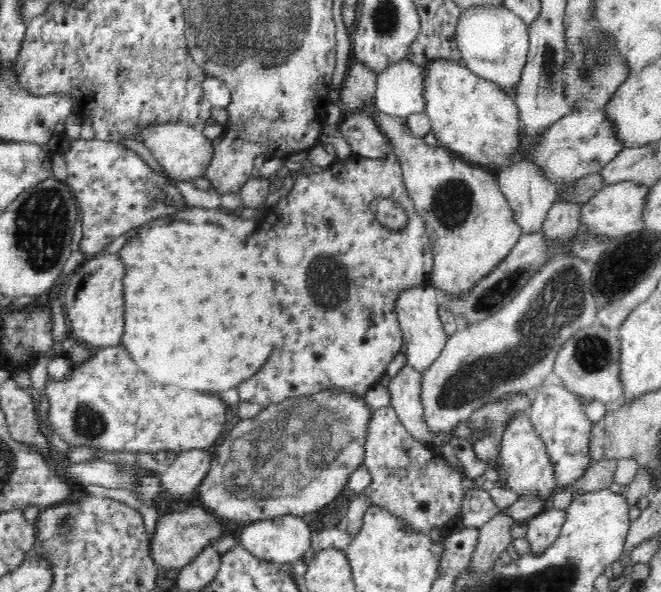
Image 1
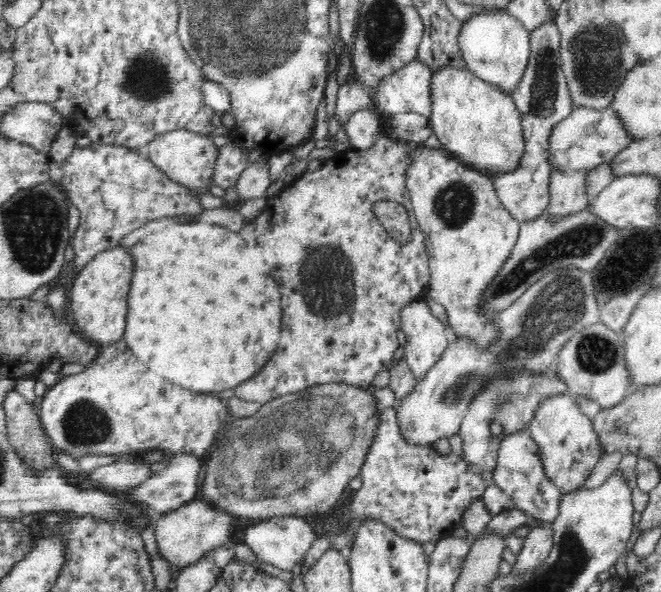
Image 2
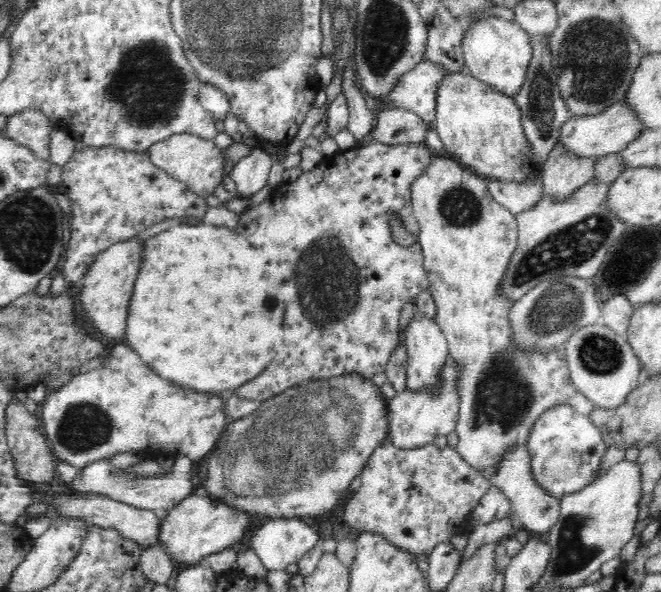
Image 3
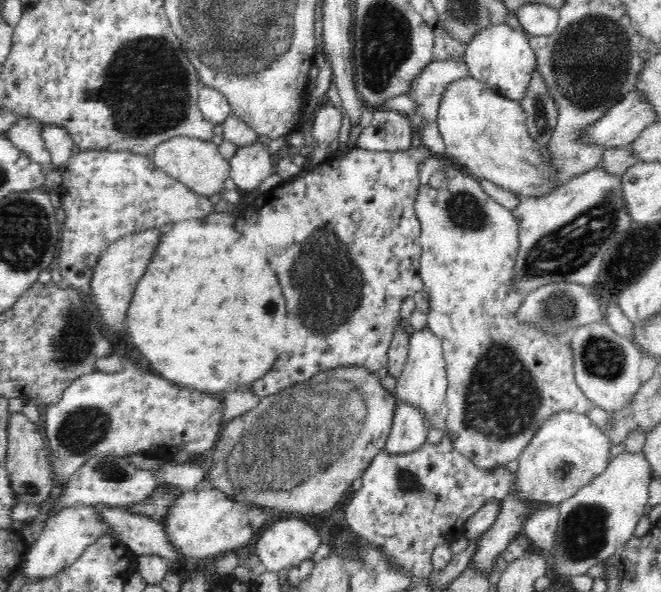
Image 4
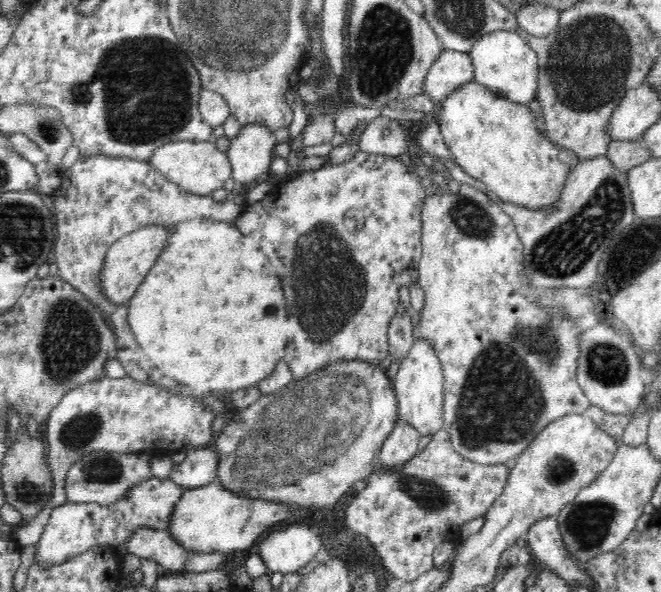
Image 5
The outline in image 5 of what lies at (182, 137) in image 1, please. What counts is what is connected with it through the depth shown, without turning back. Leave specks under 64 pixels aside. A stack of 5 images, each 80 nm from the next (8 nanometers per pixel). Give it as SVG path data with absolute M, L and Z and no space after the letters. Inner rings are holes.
M209 140L178 141L160 146L151 156L149 163L173 185L180 186L185 193L197 196L210 197L212 192L224 188L225 182L231 177L231 165L227 154Z

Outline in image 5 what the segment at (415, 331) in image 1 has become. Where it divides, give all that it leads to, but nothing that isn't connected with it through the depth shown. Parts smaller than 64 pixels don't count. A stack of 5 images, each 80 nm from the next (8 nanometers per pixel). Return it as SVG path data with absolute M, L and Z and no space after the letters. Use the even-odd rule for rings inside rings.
M415 340L410 347L406 358L401 361L398 372L394 380L394 389L398 400L399 422L409 424L416 429L419 436L436 435L443 428L443 401L444 401L444 375L440 366L440 361L436 358L436 353L425 340Z

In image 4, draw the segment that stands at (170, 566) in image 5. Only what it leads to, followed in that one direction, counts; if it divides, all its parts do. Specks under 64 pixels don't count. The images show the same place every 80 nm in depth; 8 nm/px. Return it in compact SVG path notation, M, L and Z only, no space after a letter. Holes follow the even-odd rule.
M99 505L99 517L112 530L118 530L119 539L128 550L137 555L158 555L177 566L184 562L179 550L168 540L164 523L152 517L130 513L125 507Z

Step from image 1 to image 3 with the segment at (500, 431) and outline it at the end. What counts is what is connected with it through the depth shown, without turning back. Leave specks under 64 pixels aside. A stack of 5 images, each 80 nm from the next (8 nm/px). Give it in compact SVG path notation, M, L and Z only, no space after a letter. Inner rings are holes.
M434 153L432 162L410 186L413 215L420 227L418 241L423 251L422 265L426 268L425 278L430 282L426 289L436 305L433 324L450 342L448 350L456 360L452 364L458 368L456 384L453 384L458 397L455 431L459 441L455 449L466 462L481 471L496 467L506 458L510 448L526 443L535 422L544 412L560 405L568 405L584 414L594 408L587 396L573 385L565 358L556 352L550 356L526 358L515 346L508 320L514 299L503 294L502 282L517 247L519 226L515 215L493 199L487 182L487 178L478 176L447 155Z

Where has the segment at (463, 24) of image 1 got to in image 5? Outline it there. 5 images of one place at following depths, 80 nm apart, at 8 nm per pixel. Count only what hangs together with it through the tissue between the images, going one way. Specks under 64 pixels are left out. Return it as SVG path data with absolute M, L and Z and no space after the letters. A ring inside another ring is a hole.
M496 31L478 41L468 52L475 67L474 80L494 94L515 103L528 104L537 94L537 53L516 32Z

